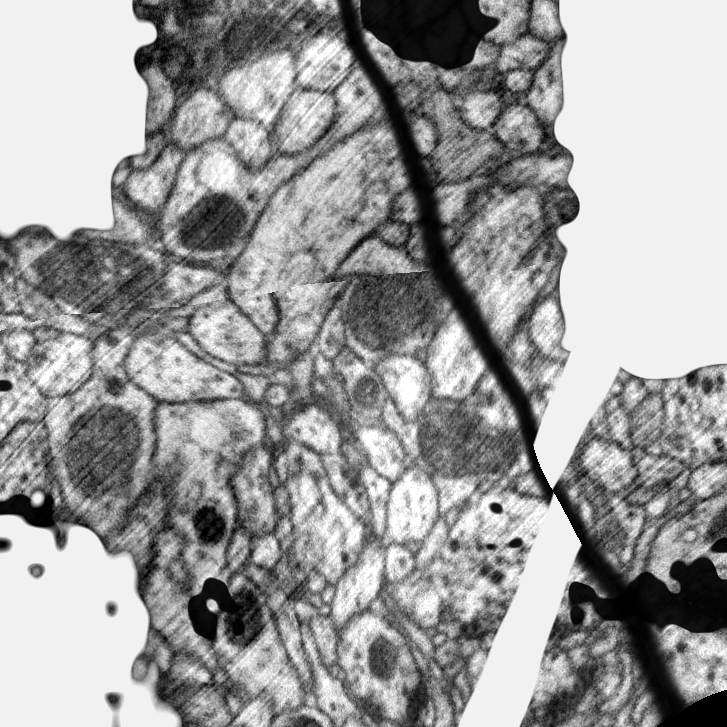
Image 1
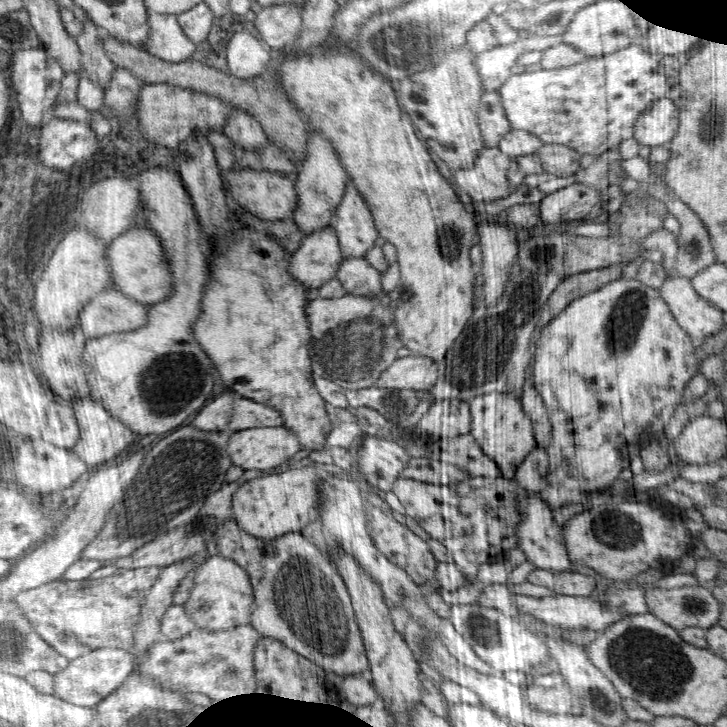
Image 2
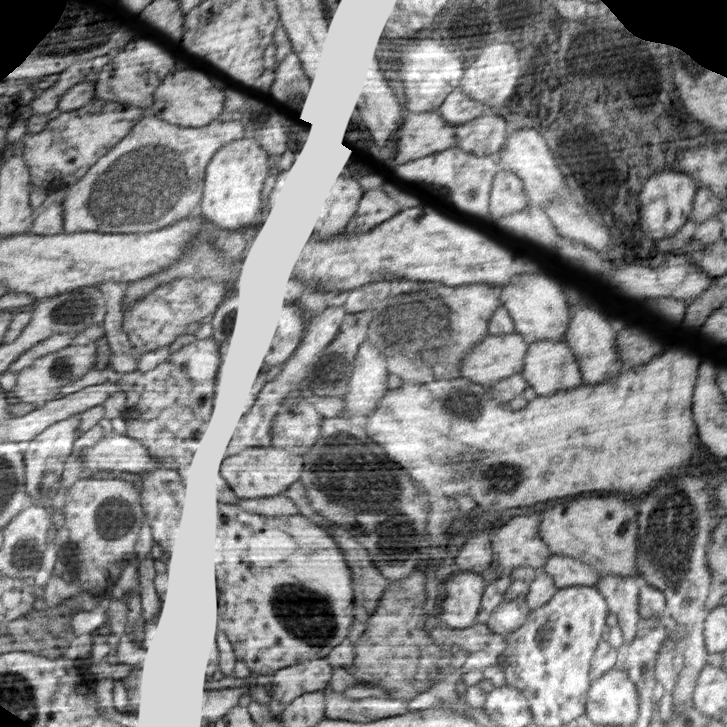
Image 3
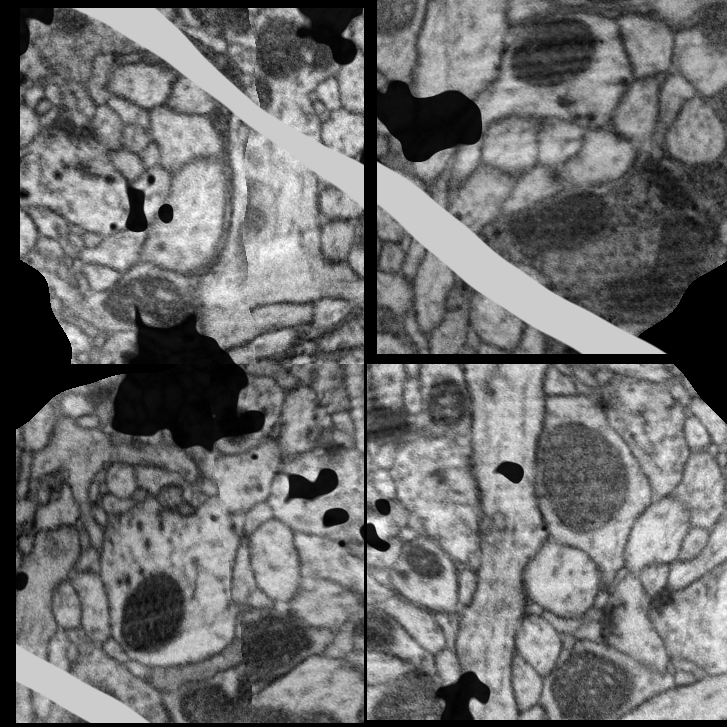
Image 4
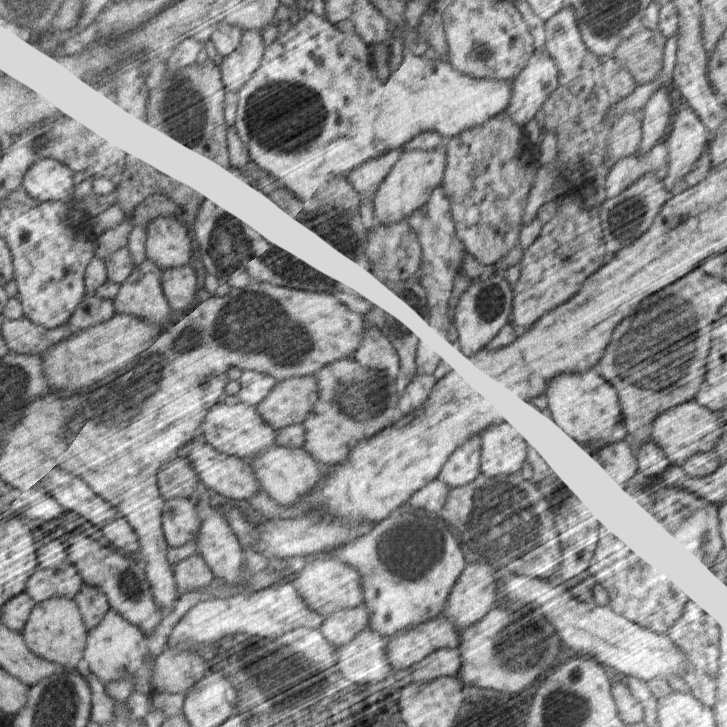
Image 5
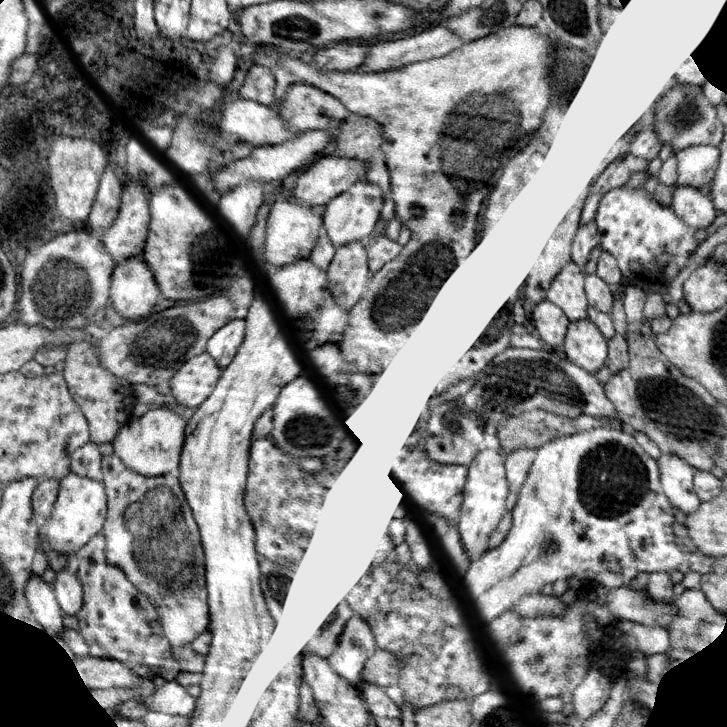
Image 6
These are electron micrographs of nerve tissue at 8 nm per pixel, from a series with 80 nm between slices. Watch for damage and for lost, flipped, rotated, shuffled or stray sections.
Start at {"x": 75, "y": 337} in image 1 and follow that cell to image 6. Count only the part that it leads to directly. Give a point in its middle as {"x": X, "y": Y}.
{"x": 79, "y": 513}

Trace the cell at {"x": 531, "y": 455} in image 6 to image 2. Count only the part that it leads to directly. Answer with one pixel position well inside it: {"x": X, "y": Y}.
{"x": 536, "y": 412}

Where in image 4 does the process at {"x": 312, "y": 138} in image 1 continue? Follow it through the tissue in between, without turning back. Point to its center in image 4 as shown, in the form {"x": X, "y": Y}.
{"x": 510, "y": 143}

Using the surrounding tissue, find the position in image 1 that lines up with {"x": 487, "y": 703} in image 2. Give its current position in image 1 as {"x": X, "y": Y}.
{"x": 174, "y": 670}

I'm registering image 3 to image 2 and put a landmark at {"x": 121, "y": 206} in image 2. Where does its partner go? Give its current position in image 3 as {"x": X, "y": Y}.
{"x": 585, "y": 246}

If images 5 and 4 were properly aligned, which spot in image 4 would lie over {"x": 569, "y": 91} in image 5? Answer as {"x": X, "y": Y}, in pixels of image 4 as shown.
{"x": 331, "y": 385}

